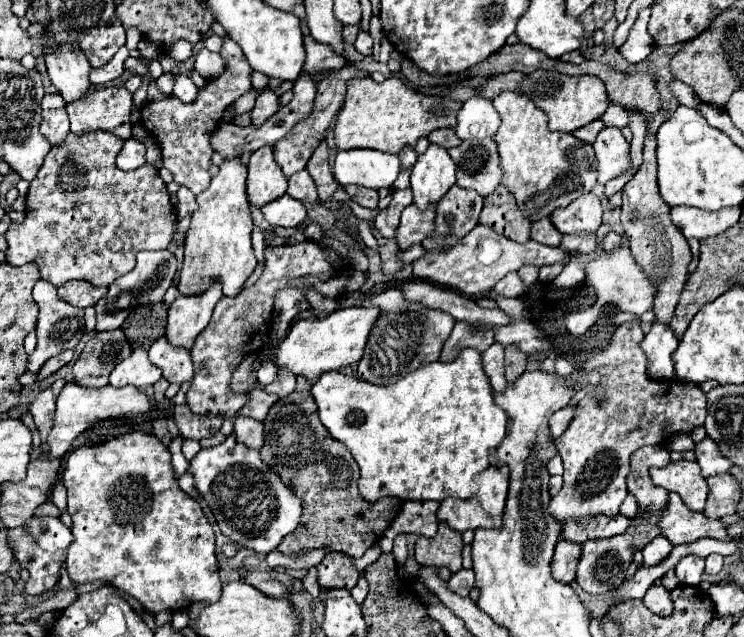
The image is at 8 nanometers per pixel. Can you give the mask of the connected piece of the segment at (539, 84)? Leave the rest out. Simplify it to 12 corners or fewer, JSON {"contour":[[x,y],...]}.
{"contour":[[534,72],[520,92],[574,132],[610,106],[596,76]]}

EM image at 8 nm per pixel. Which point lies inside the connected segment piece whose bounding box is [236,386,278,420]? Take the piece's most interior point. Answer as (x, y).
(258, 402)

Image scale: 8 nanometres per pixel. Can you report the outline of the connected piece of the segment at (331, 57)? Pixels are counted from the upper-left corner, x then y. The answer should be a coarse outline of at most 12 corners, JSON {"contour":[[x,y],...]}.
{"contour":[[304,36],[302,70],[316,82],[340,70],[346,60],[328,44]]}

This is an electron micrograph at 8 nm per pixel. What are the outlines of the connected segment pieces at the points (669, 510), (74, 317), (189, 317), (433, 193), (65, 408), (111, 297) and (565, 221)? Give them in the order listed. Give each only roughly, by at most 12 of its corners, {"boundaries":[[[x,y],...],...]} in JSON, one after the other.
{"boundaries":[[[670,492],[658,520],[672,544],[710,536],[726,540],[726,526],[684,506]],[[40,278],[38,346],[28,372],[76,348],[86,332],[84,310],[62,302]],[[222,286],[178,296],[168,308],[166,338],[192,348],[208,326]],[[430,144],[412,168],[414,204],[438,202],[454,182],[446,148]],[[68,382],[56,400],[46,446],[62,458],[104,418],[150,410],[136,388]],[[142,250],[98,300],[96,330],[162,302],[178,270],[170,250]],[[592,192],[550,220],[562,234],[596,232],[602,204]]]}

